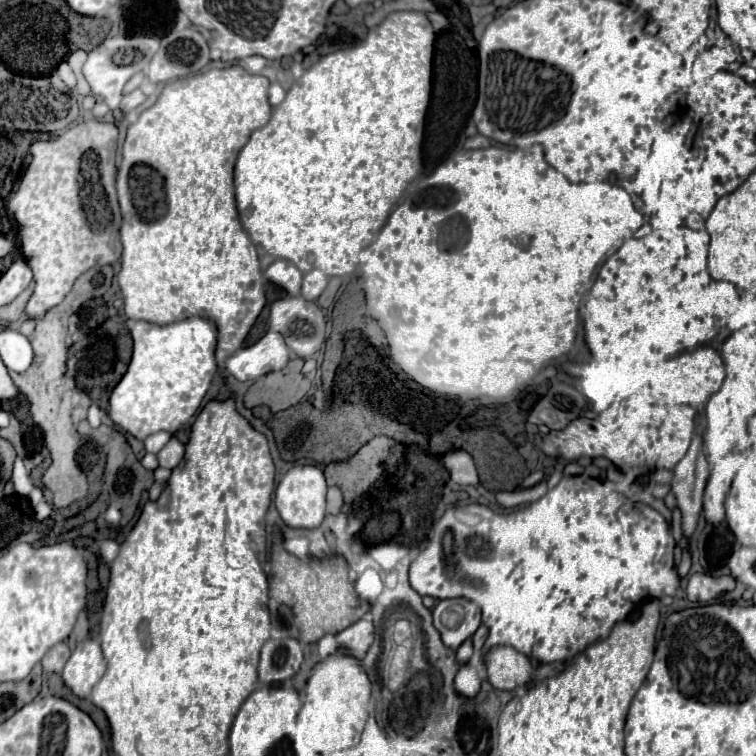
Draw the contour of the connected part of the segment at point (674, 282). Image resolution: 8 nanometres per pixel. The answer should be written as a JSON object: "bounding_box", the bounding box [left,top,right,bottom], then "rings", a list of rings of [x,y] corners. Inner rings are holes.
{"bounding_box":[583,231,739,363],"rings":[[[653,231],[641,239],[625,241],[597,271],[597,279],[583,307],[585,343],[595,359],[615,357],[617,361],[659,363],[677,353],[695,349],[711,341],[727,323],[727,315],[737,309],[739,291],[727,281],[713,281],[707,273],[707,231]]]}

